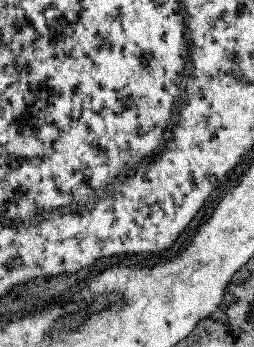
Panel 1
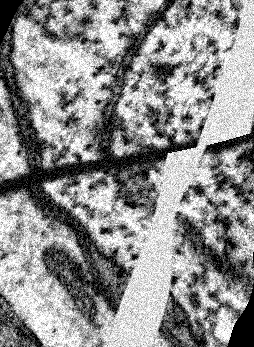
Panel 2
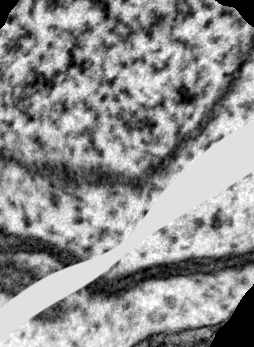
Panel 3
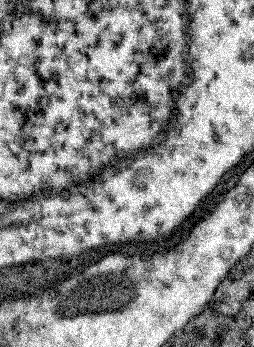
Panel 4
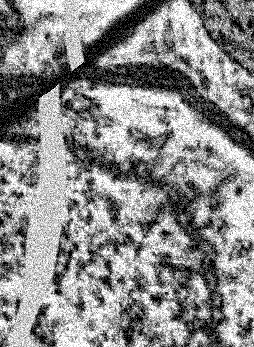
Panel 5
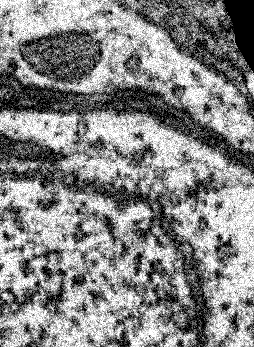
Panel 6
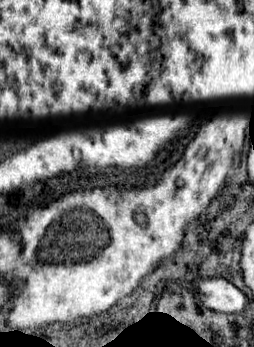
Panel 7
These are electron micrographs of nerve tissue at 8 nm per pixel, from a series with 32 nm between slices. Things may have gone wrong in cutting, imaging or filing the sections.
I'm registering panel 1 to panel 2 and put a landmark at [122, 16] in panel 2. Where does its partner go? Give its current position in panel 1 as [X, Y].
[210, 33]

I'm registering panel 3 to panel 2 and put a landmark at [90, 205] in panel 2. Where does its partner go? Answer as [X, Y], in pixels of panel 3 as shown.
[59, 228]

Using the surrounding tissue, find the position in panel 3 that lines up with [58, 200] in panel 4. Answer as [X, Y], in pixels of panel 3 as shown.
[23, 170]

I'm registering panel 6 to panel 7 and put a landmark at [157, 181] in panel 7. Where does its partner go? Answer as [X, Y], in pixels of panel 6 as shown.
[157, 98]

